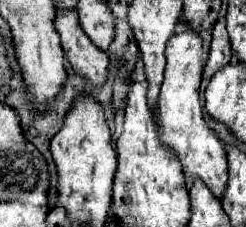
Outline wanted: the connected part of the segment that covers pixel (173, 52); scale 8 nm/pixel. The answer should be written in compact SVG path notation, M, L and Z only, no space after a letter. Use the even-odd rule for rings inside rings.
M183 21L177 25L177 33L167 43L167 65L165 65L165 81L159 93L159 141L179 159L183 167L183 175L191 185L195 179L205 181L209 191L223 199L223 189L227 187L227 159L223 143L217 135L207 127L203 119L203 109L199 103L199 85L201 85L201 55L203 55L203 39L197 31L187 27Z

